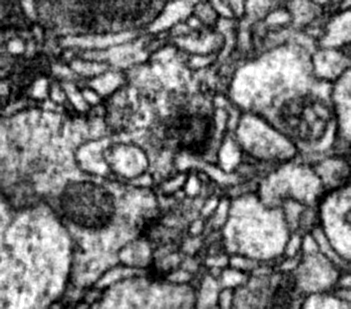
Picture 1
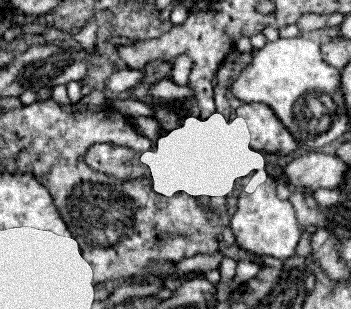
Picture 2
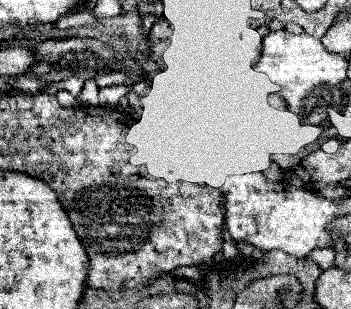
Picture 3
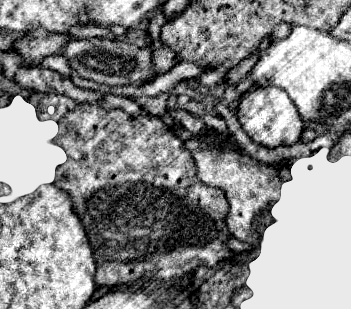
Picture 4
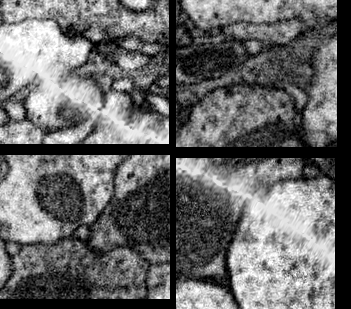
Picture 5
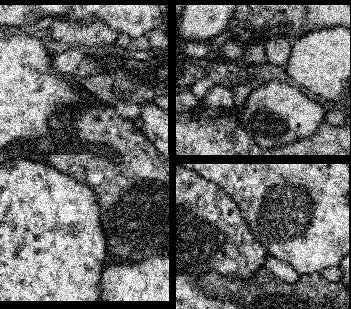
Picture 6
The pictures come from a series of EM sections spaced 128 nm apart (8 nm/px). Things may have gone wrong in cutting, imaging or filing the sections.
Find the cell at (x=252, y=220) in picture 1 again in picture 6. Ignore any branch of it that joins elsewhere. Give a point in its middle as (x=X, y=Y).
(x=296, y=203)

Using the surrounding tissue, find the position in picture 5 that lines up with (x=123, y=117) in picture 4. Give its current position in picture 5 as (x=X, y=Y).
(x=217, y=112)

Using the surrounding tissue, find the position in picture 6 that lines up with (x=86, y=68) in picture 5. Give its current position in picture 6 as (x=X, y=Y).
(x=261, y=80)

